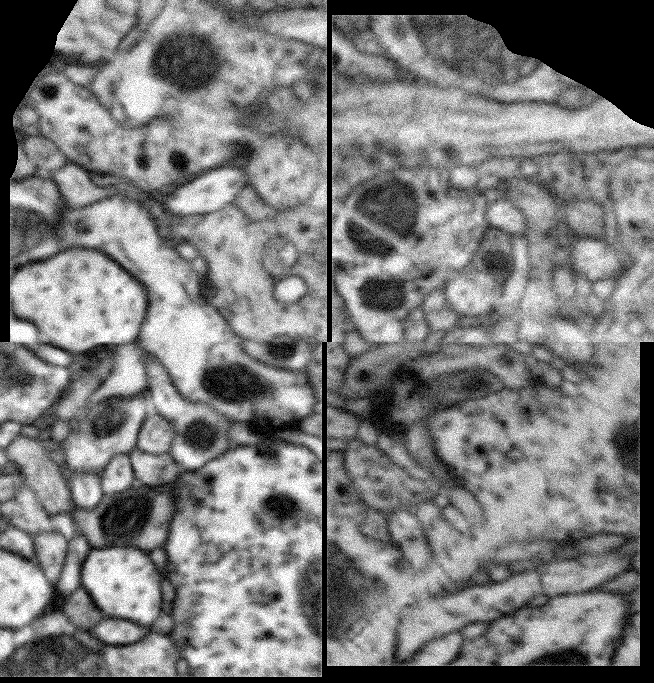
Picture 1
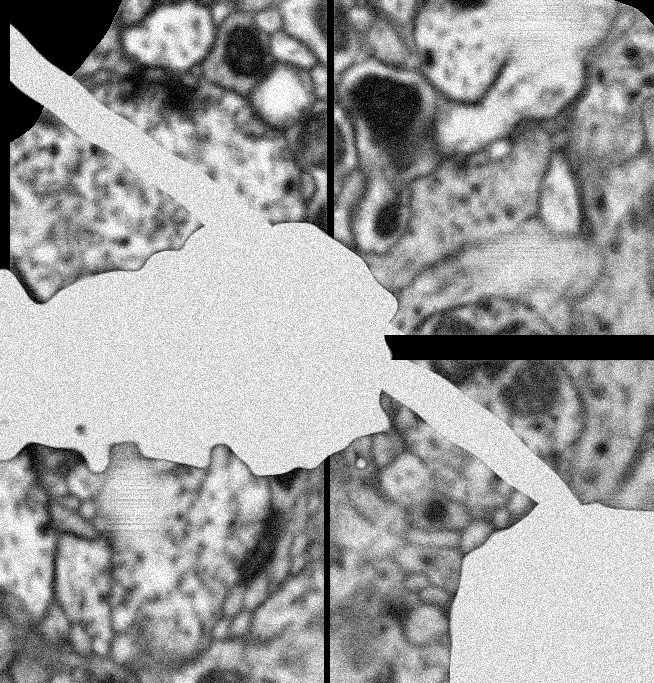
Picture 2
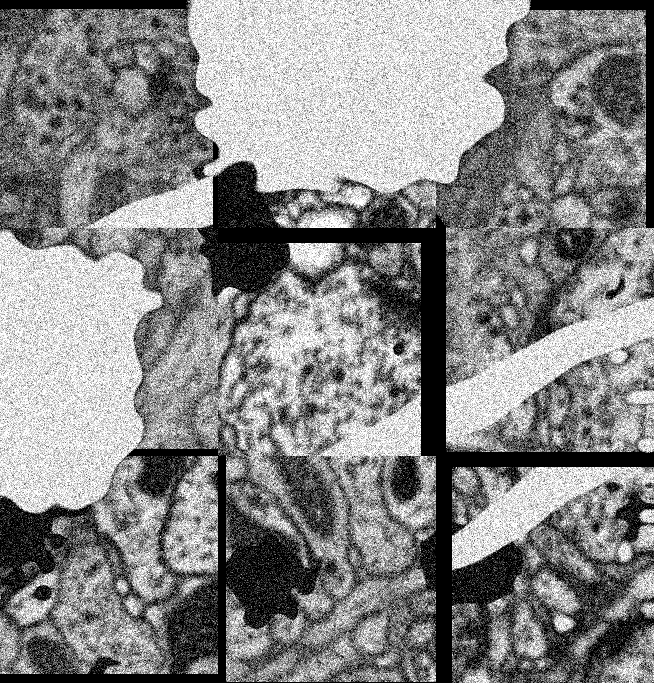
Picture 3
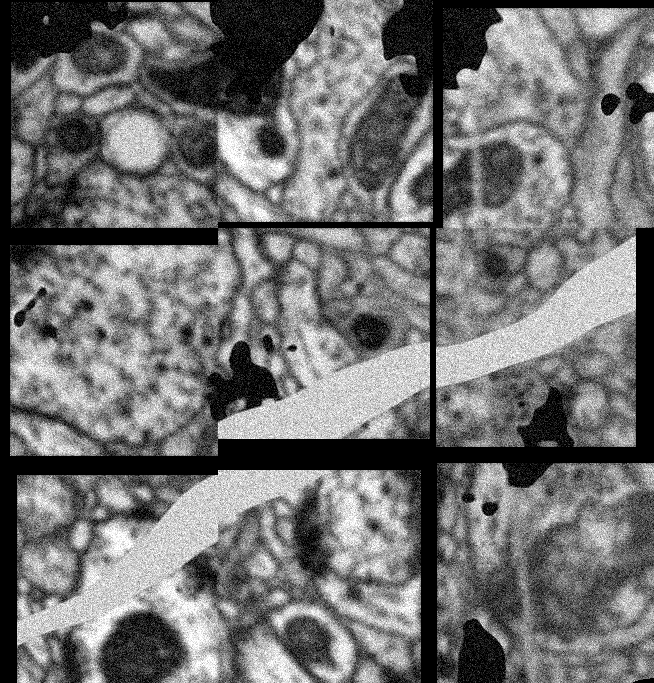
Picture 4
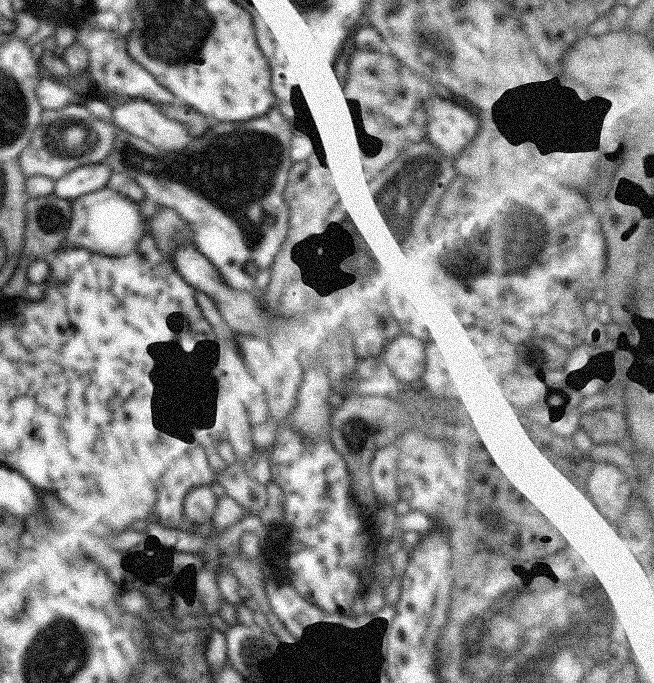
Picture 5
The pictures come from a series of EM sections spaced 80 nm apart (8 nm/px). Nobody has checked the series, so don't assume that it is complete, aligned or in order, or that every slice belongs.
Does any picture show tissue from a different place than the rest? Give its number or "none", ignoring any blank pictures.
none

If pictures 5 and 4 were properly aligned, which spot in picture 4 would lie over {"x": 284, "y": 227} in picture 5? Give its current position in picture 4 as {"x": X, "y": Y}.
{"x": 292, "y": 135}

